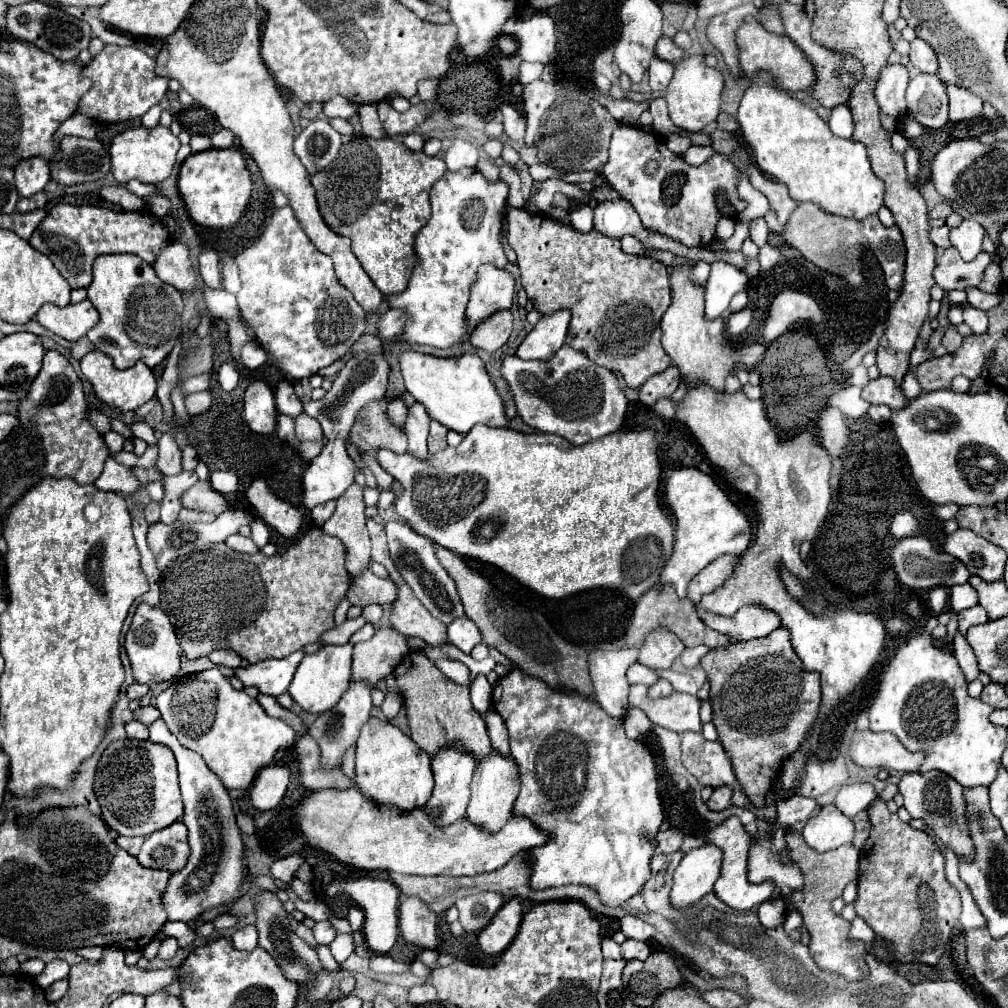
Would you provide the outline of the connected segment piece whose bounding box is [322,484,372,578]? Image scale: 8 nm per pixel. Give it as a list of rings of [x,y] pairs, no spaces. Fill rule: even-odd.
[[[352,484],[344,492],[344,496],[338,498],[336,512],[332,514],[330,520],[322,524],[322,530],[342,540],[346,548],[346,570],[354,578],[360,576],[372,562],[370,536],[364,524],[366,516],[364,516],[362,488],[358,484]]]

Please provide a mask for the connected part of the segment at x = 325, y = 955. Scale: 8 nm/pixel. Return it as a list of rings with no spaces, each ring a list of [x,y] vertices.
[[[320,945],[317,950],[319,960],[322,966],[324,966],[324,968],[326,968],[326,970],[329,971],[333,972],[341,971],[342,968],[338,966],[338,964],[336,963],[336,961],[334,960],[333,956],[329,951],[330,951],[329,947],[325,945]]]

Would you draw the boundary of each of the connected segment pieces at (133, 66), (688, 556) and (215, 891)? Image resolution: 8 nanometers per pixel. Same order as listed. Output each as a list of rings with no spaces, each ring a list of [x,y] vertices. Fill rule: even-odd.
[[[106,46],[92,64],[84,68],[84,76],[92,78],[94,86],[80,100],[78,114],[86,114],[98,122],[126,122],[142,116],[168,90],[168,80],[154,72],[154,58],[134,46]]]
[[[680,468],[670,474],[664,488],[664,502],[672,512],[676,534],[672,556],[660,574],[660,588],[664,584],[672,584],[676,588],[676,594],[680,598],[686,598],[686,588],[690,580],[704,566],[708,566],[722,554],[740,556],[748,548],[752,540],[750,522],[738,510],[738,506],[730,502],[730,498],[714,482],[714,478],[702,474],[696,468]]]
[[[156,720],[148,726],[148,730],[150,742],[166,744],[176,756],[180,772],[180,790],[184,800],[182,822],[188,826],[188,840],[192,848],[188,864],[172,876],[172,880],[168,882],[168,892],[164,892],[164,908],[168,912],[168,920],[190,922],[196,912],[206,912],[222,904],[234,904],[240,898],[238,892],[242,882],[249,882],[252,886],[271,892],[280,890],[270,876],[254,877],[246,868],[246,860],[242,854],[242,838],[236,826],[232,800],[220,778],[204,764],[204,760],[200,760],[200,756],[196,756],[196,752],[184,748],[176,740],[176,736],[166,728],[164,720]]]

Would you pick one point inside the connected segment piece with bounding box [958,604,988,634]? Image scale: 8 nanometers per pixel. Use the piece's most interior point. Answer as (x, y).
(971, 616)

